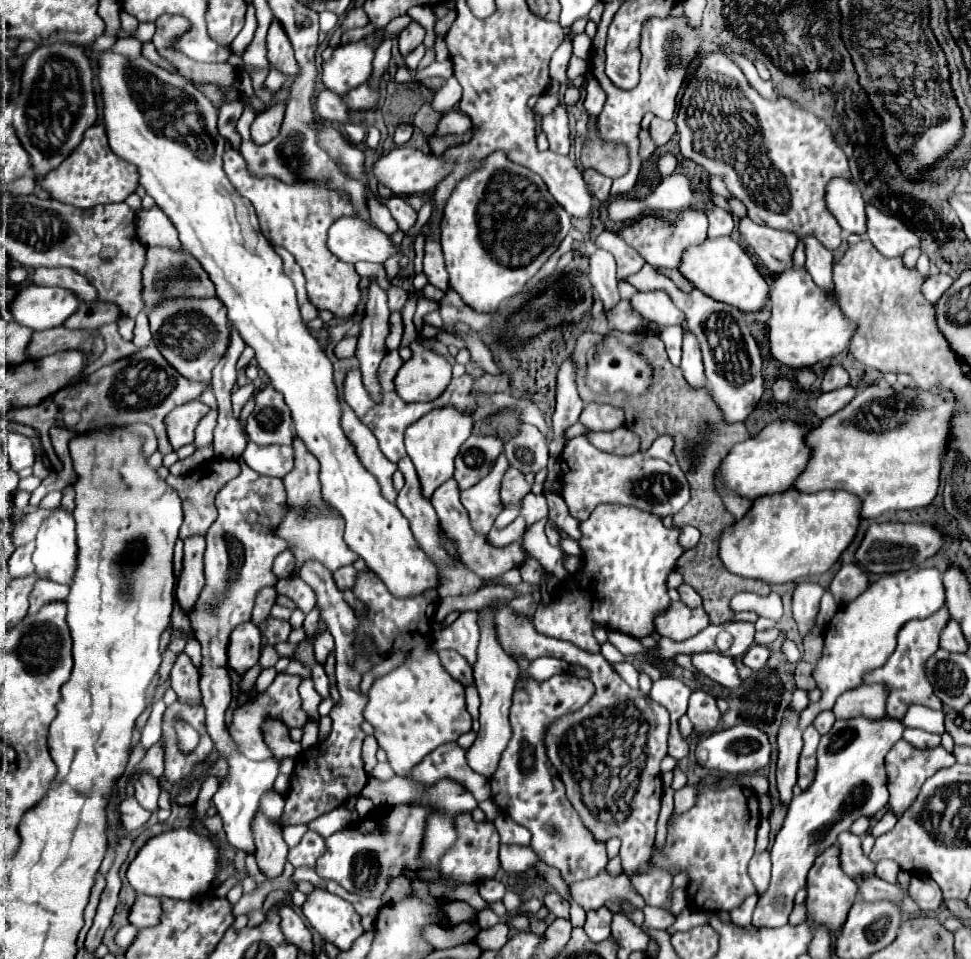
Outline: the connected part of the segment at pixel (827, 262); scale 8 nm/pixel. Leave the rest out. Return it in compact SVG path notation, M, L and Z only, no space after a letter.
M805 235L803 239L805 245L805 255L807 255L807 271L811 273L813 281L825 289L827 293L833 291L833 281L831 281L831 265L833 265L833 255L827 251L813 235Z

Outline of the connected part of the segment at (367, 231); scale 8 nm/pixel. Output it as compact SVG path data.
M341 217L329 227L327 247L345 263L385 263L395 255L389 237L359 217Z

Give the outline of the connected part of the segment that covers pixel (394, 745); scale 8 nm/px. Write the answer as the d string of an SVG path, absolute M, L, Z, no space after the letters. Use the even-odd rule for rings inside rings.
M399 639L391 643L393 651L401 647L411 647L403 665L395 667L387 675L381 675L373 681L369 689L369 701L365 707L365 719L375 729L375 739L381 749L387 753L387 761L393 767L395 775L407 777L417 763L425 759L435 747L455 741L459 735L471 729L471 715L465 705L465 691L457 679L453 679L437 653L429 651L429 639Z

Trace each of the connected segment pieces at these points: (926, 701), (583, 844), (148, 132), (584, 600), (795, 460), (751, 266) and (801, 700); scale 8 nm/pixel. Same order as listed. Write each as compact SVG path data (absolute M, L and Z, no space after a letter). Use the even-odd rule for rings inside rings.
M941 609L935 615L931 615L929 619L905 623L905 627L901 627L901 631L897 635L897 647L895 647L893 655L889 657L889 661L883 667L879 667L863 677L863 685L881 683L889 689L887 717L903 719L911 705L925 705L929 709L943 709L943 701L933 693L931 683L925 679L923 667L925 667L925 661L939 649L939 645L937 645L939 631L947 621L949 621L949 613L947 613L947 609Z
M559 673L543 683L527 681L525 689L515 691L513 695L509 717L513 737L501 757L497 773L489 779L491 799L517 825L531 831L531 847L535 853L549 867L557 867L567 884L593 877L597 871L605 871L609 859L605 843L597 843L593 835L585 831L581 817L569 803L565 785L545 755L545 735L559 717L579 711L591 697L593 683L589 679L579 679L573 673Z
M105 49L101 51L97 61L97 77L101 85L103 121L111 151L137 167L139 183L177 227L183 251L193 255L207 271L209 279L215 285L217 297L227 307L229 321L239 331L243 341L253 347L257 365L267 373L273 387L283 395L287 407L291 409L297 437L321 465L321 495L345 519L345 543L349 545L349 549L365 559L369 569L377 571L381 581L395 597L411 597L419 591L437 587L435 565L425 559L427 555L417 547L417 541L413 539L409 523L401 515L401 511L381 495L381 487L375 475L365 471L365 465L361 463L361 459L357 459L355 447L341 427L341 403L333 377L333 365L325 349L303 323L293 281L285 275L281 257L273 251L271 243L263 235L253 205L237 195L235 187L225 175L225 139L217 131L215 105L189 81L147 61L145 57L137 57L131 63L127 57Z
M597 505L591 517L581 523L579 529L583 533L579 545L585 555L585 565L577 575L573 575L573 579L557 589L551 605L539 605L533 619L535 631L547 637L569 641L589 653L599 653L599 643L593 637L593 625L615 629L631 637L649 635L653 631L653 615L669 605L667 573L675 567L677 557L683 553L681 545L677 543L679 531L675 527L665 527L657 515L627 505Z
M775 421L769 423L757 437L751 437L743 443L737 443L729 455L721 461L719 471L725 477L725 483L739 495L757 499L767 493L787 491L793 487L797 475L805 471L809 463L809 443L805 443L807 427L795 421Z
M717 237L717 239L707 239L699 247L689 247L683 253L683 261L679 271L683 277L687 277L699 291L705 295L733 305L743 313L753 313L761 311L769 299L769 285L765 277L759 273L751 257L743 251L739 243L735 243L731 237Z
M799 688L794 691L788 711L800 713L808 706L809 698L806 692L806 690Z

